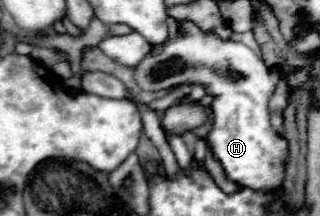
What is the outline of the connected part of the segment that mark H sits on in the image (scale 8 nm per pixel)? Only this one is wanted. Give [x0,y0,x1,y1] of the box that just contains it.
[136,23,288,195]

